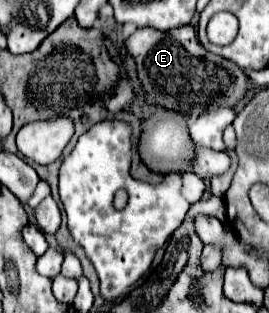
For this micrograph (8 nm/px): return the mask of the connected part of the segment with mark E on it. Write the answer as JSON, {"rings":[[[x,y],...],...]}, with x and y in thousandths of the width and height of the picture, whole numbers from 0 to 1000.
{"rings":[[[680,80],[636,99],[591,99],[554,86],[509,93],[465,144],[509,201],[517,252],[561,316],[680,367],[747,361],[814,335],[874,342],[926,272],[903,220],[755,157],[755,144],[732,131],[717,80]]]}

